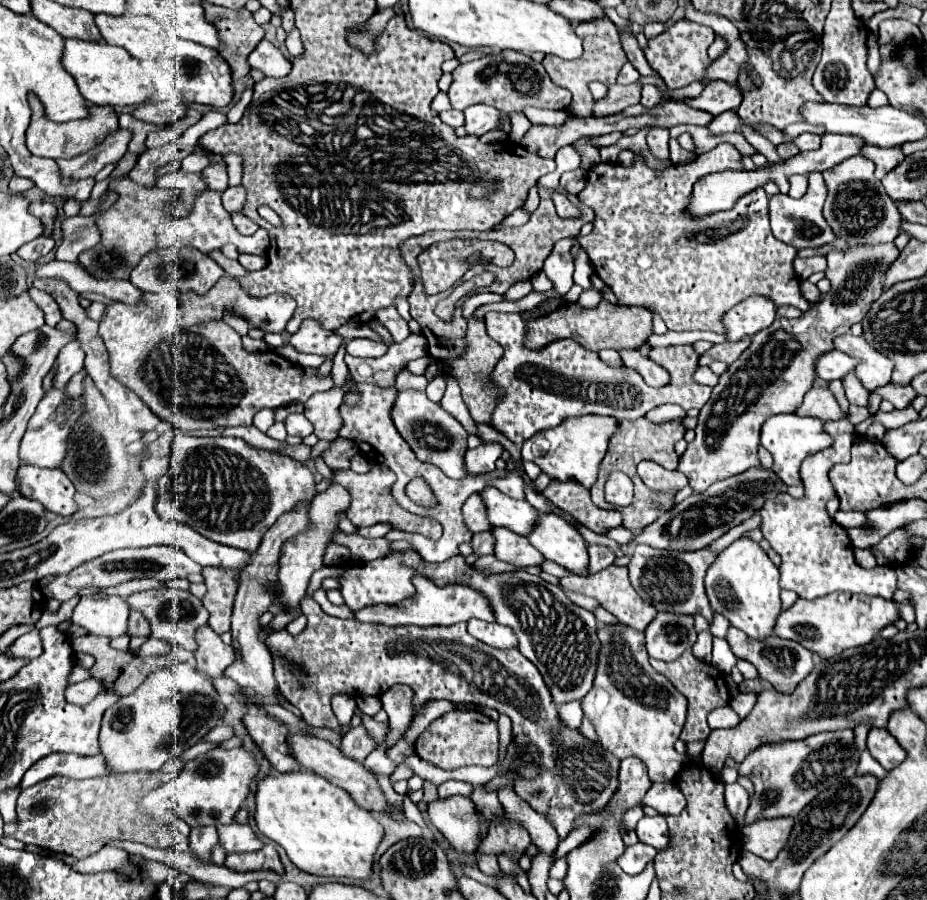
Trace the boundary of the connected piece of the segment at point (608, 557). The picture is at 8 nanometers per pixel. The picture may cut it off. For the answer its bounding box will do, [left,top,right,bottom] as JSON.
[588,545,614,574]

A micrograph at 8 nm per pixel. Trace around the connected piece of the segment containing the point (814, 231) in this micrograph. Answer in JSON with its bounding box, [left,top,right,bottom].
[770,173,836,249]

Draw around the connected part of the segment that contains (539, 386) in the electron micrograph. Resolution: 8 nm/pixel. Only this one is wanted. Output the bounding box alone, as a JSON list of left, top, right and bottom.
[486,313,712,445]

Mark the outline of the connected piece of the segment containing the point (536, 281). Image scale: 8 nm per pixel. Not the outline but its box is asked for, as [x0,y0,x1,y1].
[532,271,552,293]

